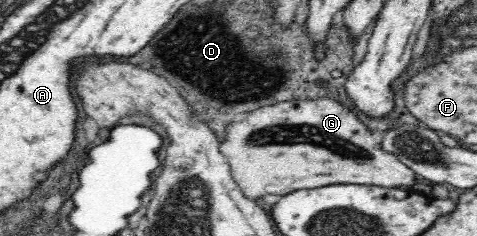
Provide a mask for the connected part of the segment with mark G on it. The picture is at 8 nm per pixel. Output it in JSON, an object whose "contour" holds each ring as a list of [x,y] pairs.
{"contour":[[[333,97],[297,98],[249,112],[245,118],[233,120],[225,126],[225,138],[219,150],[229,160],[233,178],[247,198],[261,198],[265,194],[283,196],[299,188],[319,188],[335,182],[411,188],[416,180],[411,169],[382,149],[379,135],[363,124],[359,114]]]}

